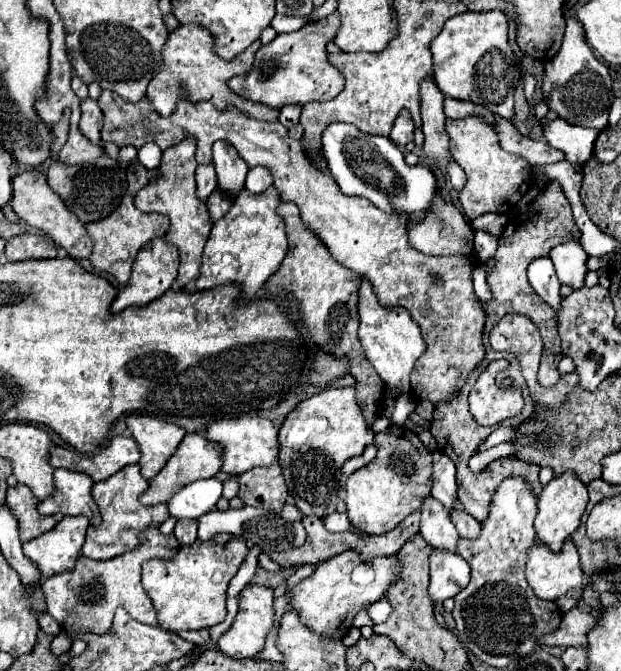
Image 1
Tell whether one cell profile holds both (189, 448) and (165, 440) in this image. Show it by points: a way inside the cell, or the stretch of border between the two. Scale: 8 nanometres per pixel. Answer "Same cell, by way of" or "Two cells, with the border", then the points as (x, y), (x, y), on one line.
Two cells, with the border (149, 481), (155, 478), (167, 465), (169, 458), (175, 454), (186, 433)

